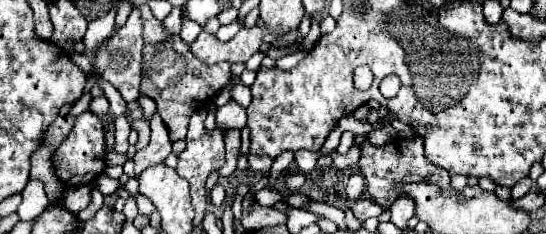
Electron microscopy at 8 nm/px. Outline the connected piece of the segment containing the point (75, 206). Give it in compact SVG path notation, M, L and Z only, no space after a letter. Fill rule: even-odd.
M81 184L75 188L63 190L63 204L73 214L81 212L89 204L89 200L91 200L91 184Z

